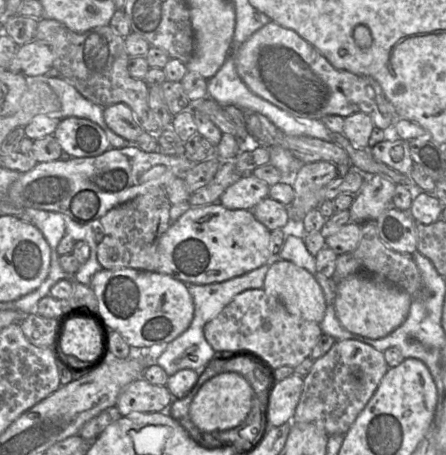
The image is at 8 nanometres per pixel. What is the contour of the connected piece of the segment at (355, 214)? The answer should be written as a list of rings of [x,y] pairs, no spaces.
[[[364,174],[364,184],[355,194],[349,208],[352,223],[377,220],[381,213],[392,207],[396,184],[383,176]]]

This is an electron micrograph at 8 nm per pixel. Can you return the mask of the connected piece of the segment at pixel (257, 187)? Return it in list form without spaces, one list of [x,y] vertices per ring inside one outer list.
[[[244,175],[228,187],[219,199],[224,207],[237,210],[251,210],[269,195],[270,186],[253,176]]]

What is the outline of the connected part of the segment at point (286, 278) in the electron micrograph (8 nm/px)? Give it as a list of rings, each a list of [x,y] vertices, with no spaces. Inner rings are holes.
[[[271,257],[263,290],[277,298],[292,315],[320,323],[325,315],[324,293],[315,278],[292,262]]]

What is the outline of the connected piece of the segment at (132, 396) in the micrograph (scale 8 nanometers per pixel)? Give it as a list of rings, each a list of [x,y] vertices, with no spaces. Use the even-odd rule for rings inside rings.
[[[142,377],[121,391],[116,406],[122,416],[164,412],[173,399],[166,386],[153,385]]]

